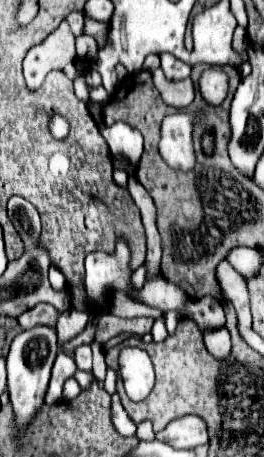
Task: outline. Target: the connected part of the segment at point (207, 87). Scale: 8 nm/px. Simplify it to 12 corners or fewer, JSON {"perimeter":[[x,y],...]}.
{"perimeter":[[205,70],[199,90],[209,104],[219,106],[227,96],[227,74]]}

